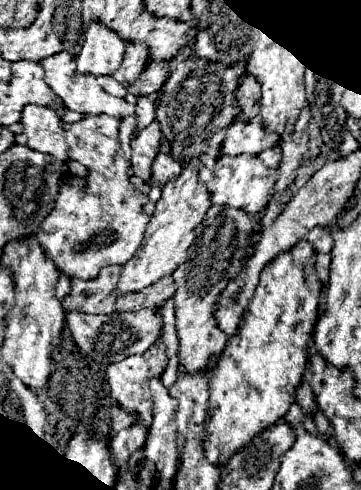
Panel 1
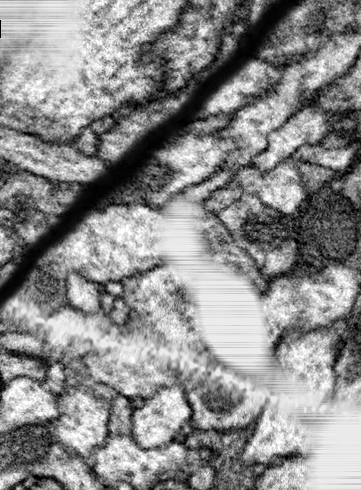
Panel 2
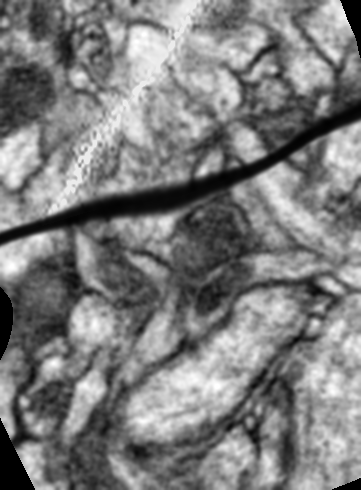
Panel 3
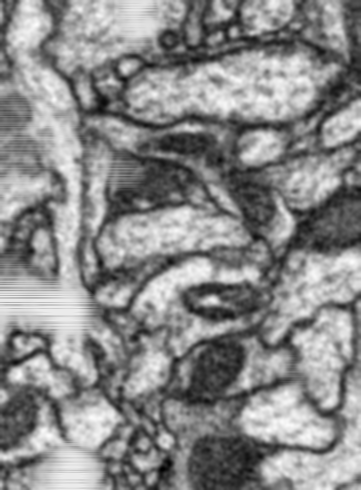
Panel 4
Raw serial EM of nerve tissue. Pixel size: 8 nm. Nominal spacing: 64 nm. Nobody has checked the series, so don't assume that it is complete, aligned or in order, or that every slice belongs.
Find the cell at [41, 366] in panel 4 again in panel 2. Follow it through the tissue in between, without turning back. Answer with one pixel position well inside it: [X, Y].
[24, 403]

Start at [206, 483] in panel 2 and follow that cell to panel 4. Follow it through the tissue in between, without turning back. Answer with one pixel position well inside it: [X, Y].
[163, 440]

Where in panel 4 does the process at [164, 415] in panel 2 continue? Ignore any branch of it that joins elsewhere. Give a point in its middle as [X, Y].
[151, 369]

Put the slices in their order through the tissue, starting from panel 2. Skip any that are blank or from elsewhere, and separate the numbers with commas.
2, 1, 3, 4

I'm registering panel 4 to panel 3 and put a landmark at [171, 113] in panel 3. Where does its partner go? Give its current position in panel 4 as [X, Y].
[119, 358]

